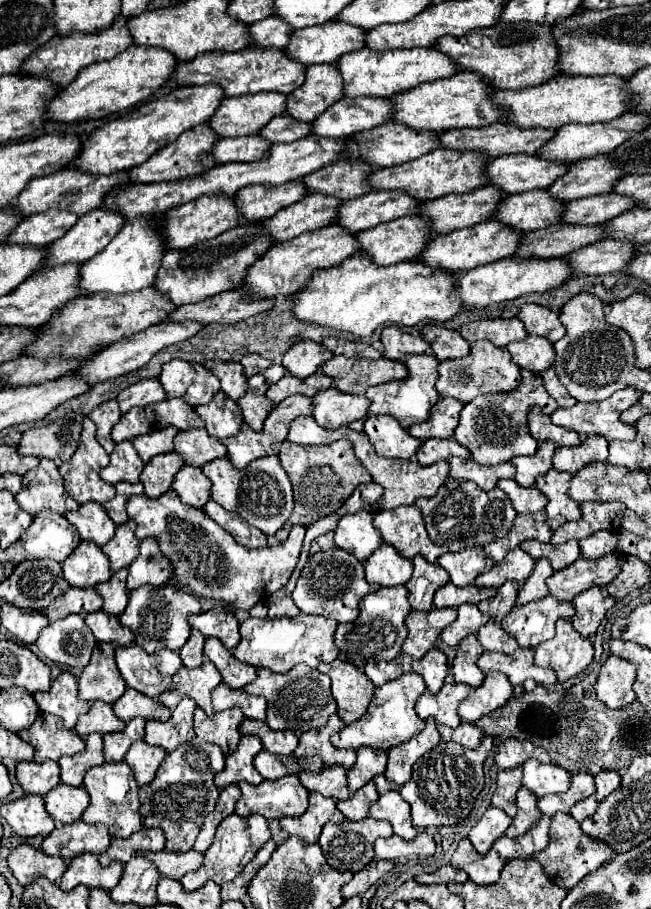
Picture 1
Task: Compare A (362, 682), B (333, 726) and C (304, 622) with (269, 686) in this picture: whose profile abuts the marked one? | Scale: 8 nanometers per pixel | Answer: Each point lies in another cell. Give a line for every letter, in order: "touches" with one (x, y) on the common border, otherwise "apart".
A: touches (331, 693)
B: touches (319, 727)
C: touches (288, 670)

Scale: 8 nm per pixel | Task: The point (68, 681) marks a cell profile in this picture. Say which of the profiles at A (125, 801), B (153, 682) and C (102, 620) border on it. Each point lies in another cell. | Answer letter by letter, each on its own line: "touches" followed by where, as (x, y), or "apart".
A: apart
B: apart
C: apart

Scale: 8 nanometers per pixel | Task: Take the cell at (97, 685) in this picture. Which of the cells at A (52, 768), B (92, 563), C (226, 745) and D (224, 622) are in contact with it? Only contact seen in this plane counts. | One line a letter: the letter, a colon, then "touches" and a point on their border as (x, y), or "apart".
A: apart
B: apart
C: apart
D: apart

